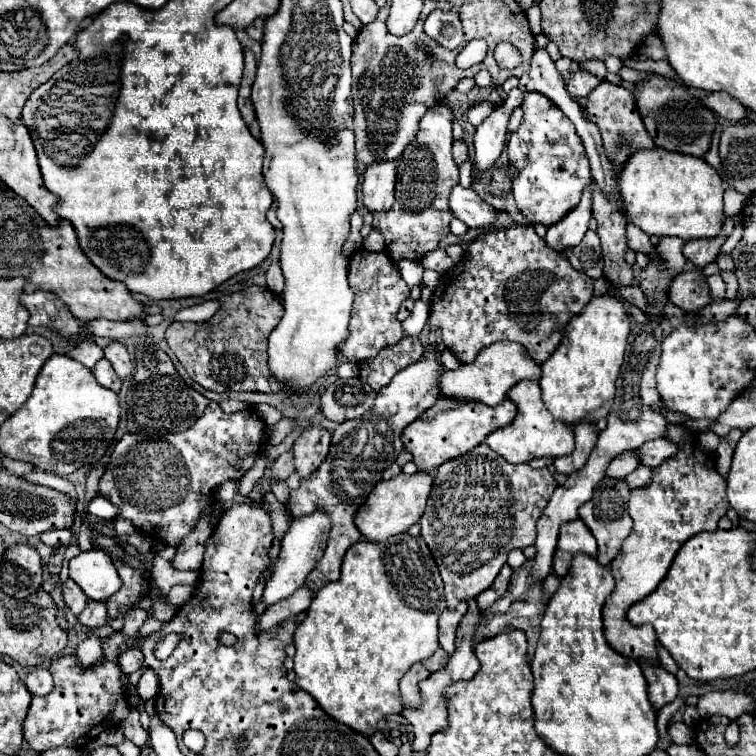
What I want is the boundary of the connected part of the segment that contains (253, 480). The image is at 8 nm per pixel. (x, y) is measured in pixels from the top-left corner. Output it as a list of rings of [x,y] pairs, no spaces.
[[[261,454],[259,460],[257,460],[257,464],[241,478],[241,482],[239,482],[239,494],[247,496],[253,490],[253,486],[257,484],[257,480],[263,478],[265,470],[267,470],[267,460],[265,460],[265,454]]]

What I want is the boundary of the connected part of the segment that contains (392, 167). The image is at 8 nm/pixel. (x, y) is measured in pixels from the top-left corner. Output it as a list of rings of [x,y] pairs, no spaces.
[[[377,162],[365,170],[361,194],[363,194],[363,204],[369,212],[389,210],[393,206],[395,172],[397,172],[397,162]]]

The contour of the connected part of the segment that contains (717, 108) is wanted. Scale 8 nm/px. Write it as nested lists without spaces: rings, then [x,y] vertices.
[[[711,92],[711,94],[707,94],[707,98],[703,102],[715,114],[719,114],[719,116],[723,116],[727,120],[733,120],[733,122],[739,122],[739,120],[743,120],[743,118],[749,116],[747,108],[739,100],[735,100],[733,96],[729,96],[727,92]]]

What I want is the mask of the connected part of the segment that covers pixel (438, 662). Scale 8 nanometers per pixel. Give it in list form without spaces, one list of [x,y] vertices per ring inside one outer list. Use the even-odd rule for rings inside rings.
[[[439,646],[437,652],[435,652],[433,656],[429,656],[429,658],[423,662],[423,666],[425,666],[429,672],[437,672],[437,670],[441,670],[441,668],[447,664],[447,660],[449,660],[447,652]]]

